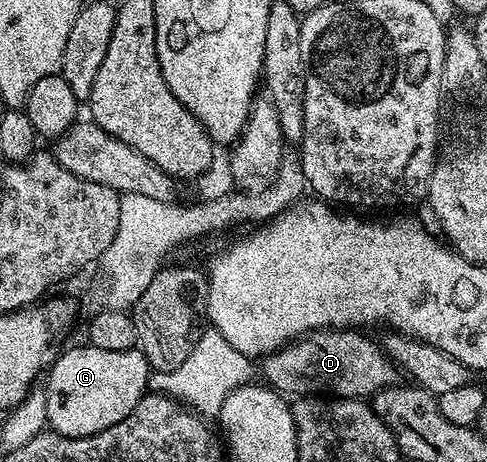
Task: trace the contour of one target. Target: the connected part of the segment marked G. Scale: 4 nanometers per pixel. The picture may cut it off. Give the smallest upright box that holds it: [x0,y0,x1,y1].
[46,344,153,437]

